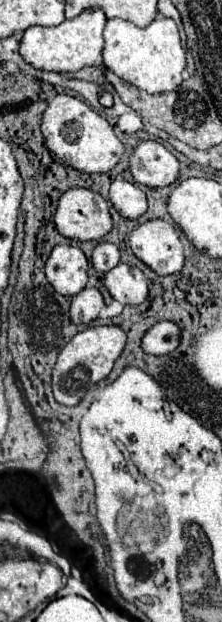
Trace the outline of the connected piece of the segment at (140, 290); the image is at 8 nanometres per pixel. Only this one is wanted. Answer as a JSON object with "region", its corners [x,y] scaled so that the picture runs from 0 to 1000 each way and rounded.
{"region":[[[523,426],[477,439],[468,458],[550,490],[631,490],[667,477],[667,449],[613,426]]]}

